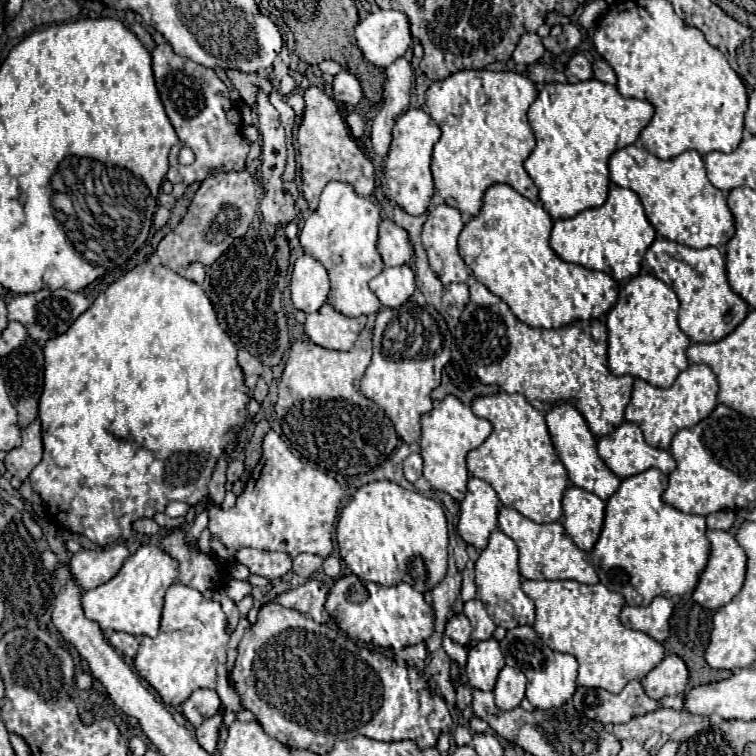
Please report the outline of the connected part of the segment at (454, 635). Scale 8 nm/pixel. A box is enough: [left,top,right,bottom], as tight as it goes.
[446,614,472,646]

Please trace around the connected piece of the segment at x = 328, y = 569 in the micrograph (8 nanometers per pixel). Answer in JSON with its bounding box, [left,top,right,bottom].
[324,556,340,580]

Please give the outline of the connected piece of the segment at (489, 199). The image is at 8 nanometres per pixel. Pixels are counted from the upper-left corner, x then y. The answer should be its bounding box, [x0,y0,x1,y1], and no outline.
[458,184,620,328]

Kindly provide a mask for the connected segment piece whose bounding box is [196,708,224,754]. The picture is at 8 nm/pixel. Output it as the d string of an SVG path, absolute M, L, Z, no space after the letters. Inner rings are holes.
M220 708L214 716L210 716L208 720L204 720L204 722L196 728L198 744L200 744L208 754L214 754L214 752L216 752L216 744L218 744L218 732L220 732L222 716L224 716L224 708Z

